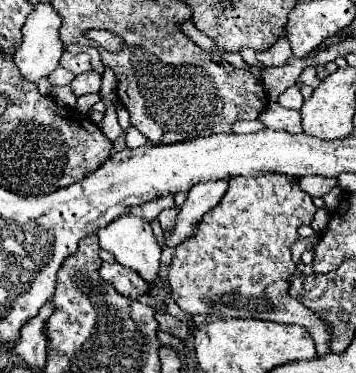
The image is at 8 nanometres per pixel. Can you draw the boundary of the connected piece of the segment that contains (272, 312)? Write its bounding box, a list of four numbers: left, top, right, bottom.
[169,173,329,355]

